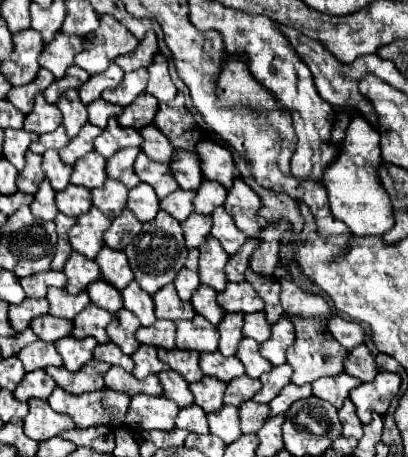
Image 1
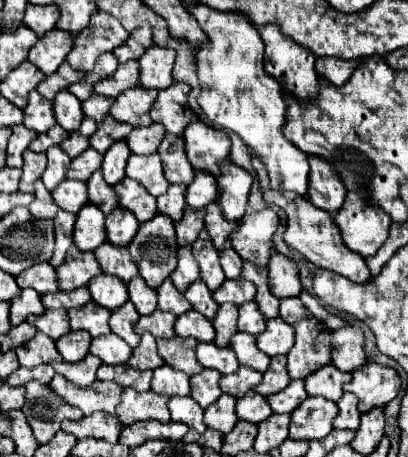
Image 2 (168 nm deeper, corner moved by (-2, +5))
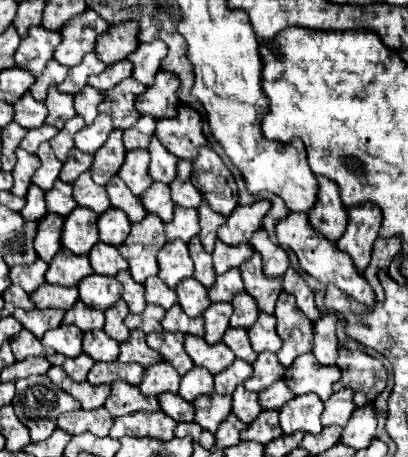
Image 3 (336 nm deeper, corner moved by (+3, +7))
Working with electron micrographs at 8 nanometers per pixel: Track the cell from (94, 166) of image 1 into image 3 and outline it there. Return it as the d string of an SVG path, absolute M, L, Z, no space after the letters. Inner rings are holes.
M74 148L74 150L70 152L70 156L68 156L68 160L66 160L64 166L62 166L60 180L72 184L72 182L82 174L82 172L90 170L92 160L94 160L92 154L88 154L88 152L80 152L78 148Z

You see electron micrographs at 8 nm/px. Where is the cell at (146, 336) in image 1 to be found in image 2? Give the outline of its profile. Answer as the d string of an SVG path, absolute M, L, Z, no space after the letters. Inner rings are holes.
M157 308L153 314L139 318L135 332L139 336L145 332L151 332L155 338L173 338L175 336L175 332L173 332L175 320L177 320L175 314L169 314L169 312L163 312Z

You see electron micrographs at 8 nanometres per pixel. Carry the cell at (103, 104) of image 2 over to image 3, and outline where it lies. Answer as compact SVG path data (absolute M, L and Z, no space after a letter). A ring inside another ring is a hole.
M86 86L84 90L80 90L76 96L74 96L74 106L76 106L76 112L78 116L84 118L86 124L92 124L92 120L98 116L98 104L102 100L102 94L92 88L92 86Z

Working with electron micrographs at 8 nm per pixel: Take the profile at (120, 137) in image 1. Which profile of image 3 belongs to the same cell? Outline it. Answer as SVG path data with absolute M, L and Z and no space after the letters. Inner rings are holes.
M98 114L96 120L90 126L84 126L76 136L74 144L82 152L94 154L102 144L106 142L109 134L113 130L112 119L107 114Z

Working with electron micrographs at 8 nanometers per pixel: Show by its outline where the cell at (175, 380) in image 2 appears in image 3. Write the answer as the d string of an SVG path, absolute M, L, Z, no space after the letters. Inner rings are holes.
M158 362L144 370L144 378L138 384L138 388L144 396L156 396L160 392L176 394L178 384L180 384L178 372L168 362Z

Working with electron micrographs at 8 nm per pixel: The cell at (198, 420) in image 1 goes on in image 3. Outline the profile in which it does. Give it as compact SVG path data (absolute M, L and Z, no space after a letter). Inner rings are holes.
M168 392L158 394L158 402L160 402L160 408L176 422L192 422L194 420L192 404L186 402L184 398L180 398L178 394L168 394Z

